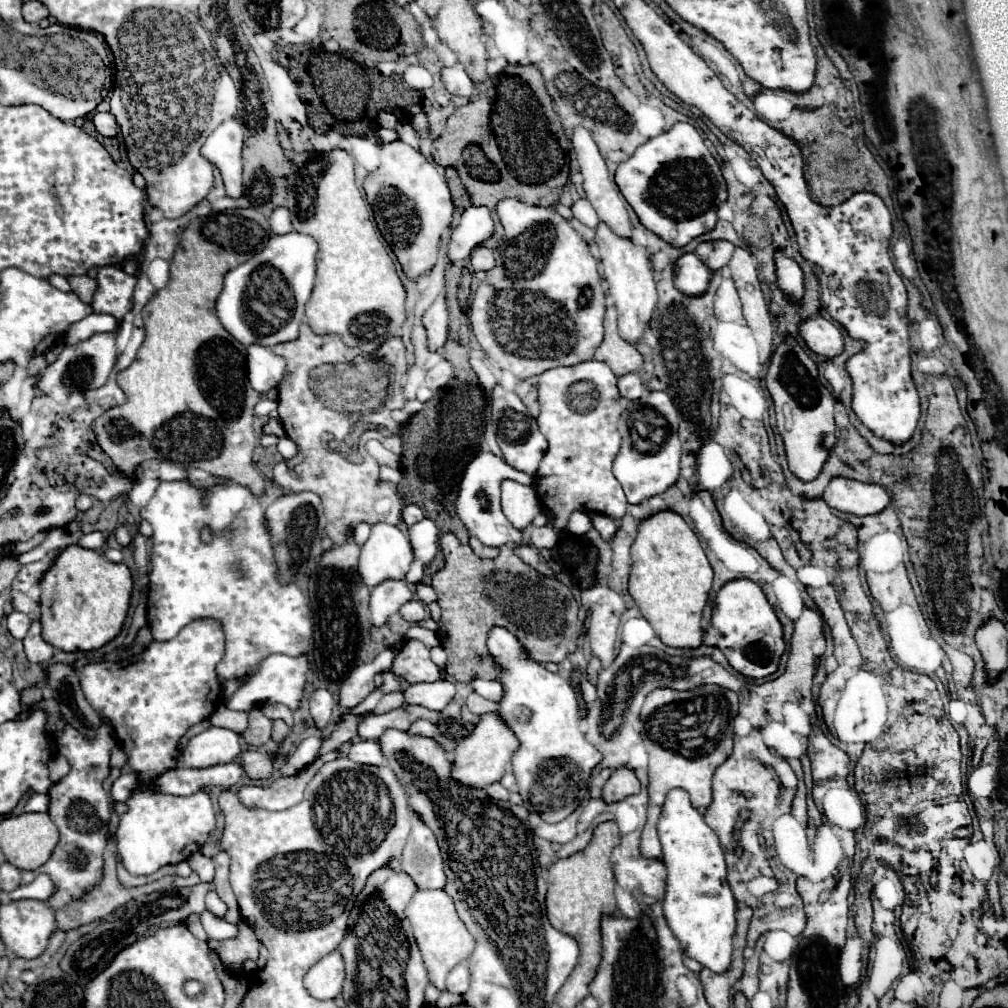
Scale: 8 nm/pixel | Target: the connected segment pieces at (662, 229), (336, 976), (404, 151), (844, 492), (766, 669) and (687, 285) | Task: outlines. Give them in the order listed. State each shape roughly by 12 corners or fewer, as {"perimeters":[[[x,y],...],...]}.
{"perimeters":[[[689,122],[639,146],[615,182],[673,246],[713,230],[727,186]],[[333,950],[305,976],[309,994],[321,1000],[341,994],[343,956]],[[381,146],[367,200],[405,274],[433,268],[453,202],[445,168]],[[845,476],[827,484],[823,500],[855,516],[877,514],[891,502],[881,484]],[[759,584],[717,592],[711,626],[739,674],[763,678],[785,652]],[[695,252],[675,262],[675,286],[699,296],[709,284],[711,270]]]}

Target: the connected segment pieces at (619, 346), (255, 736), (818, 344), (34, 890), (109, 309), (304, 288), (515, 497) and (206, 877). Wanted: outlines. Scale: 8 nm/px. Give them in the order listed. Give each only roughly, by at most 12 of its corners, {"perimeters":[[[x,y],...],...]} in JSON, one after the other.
{"perimeters":[[[605,312],[605,338],[595,358],[621,376],[637,372],[643,356],[617,332],[617,312]],[[251,710],[249,726],[241,736],[251,746],[271,740],[273,720]],[[825,318],[803,322],[809,350],[825,358],[845,350],[841,330]],[[45,874],[29,886],[19,886],[9,894],[11,900],[47,900],[53,882]],[[119,266],[97,272],[93,312],[121,324],[129,312],[137,278]],[[271,234],[215,306],[243,346],[297,338],[317,242]],[[501,482],[509,522],[527,528],[541,512],[535,488]],[[195,852],[187,862],[203,882],[213,880],[213,858]]]}

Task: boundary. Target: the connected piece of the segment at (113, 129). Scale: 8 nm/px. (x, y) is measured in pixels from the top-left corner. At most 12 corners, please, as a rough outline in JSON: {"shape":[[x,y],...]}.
{"shape":[[97,112],[93,124],[101,136],[117,134],[111,112]]}

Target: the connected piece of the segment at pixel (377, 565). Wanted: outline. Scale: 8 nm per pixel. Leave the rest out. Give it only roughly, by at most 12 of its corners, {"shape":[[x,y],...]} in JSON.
{"shape":[[377,522],[361,548],[367,586],[405,578],[413,560],[409,538]]}

